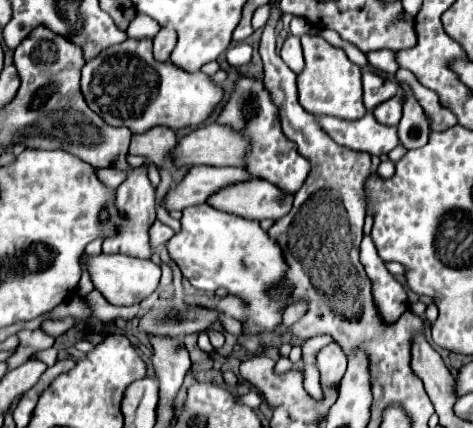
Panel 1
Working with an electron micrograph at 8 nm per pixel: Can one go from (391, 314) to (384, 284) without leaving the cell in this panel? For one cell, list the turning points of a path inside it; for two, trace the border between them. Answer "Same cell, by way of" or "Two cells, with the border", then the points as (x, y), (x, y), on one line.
Same cell, by way of (384, 299)

